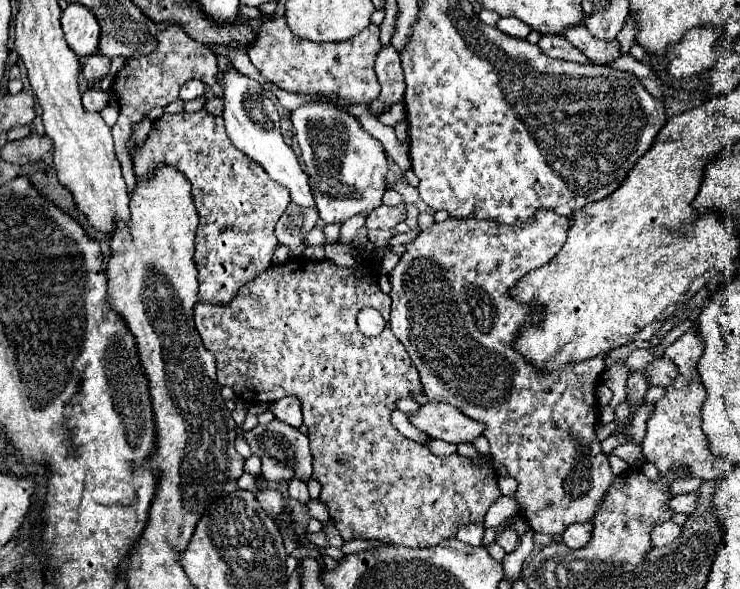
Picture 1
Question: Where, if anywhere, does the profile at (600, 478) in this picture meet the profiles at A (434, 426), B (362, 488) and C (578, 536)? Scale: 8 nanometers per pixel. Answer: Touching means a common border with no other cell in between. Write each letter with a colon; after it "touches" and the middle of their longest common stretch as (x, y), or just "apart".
A: touches (462, 412)
B: touches (403, 345)
C: touches (575, 523)

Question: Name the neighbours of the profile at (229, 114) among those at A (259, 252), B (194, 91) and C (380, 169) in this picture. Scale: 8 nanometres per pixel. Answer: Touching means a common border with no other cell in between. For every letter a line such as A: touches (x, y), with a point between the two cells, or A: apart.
A: touches (253, 159)
B: apart
C: touches (309, 188)

